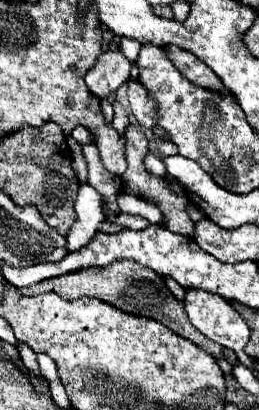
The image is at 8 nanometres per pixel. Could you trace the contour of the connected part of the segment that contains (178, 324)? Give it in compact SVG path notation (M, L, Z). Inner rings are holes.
M120 260L120 262L112 262L110 266L104 266L104 268L100 268L100 266L84 268L84 270L72 272L72 274L64 274L60 278L42 280L38 284L32 284L32 286L20 290L20 294L24 294L24 296L38 296L38 294L44 294L44 292L56 292L64 300L76 300L76 298L82 298L82 296L92 296L92 298L104 300L104 302L108 302L108 304L112 304L112 306L116 306L116 308L120 308L128 314L158 320L164 326L168 326L170 330L174 330L176 334L180 334L182 338L188 338L190 342L194 342L204 352L212 354L214 358L224 358L224 348L216 346L216 342L204 338L204 334L200 334L188 322L188 314L184 314L184 302L178 300L174 294L170 294L170 290L164 284L164 278L158 276L156 272L148 270L146 266L140 266L138 262Z

